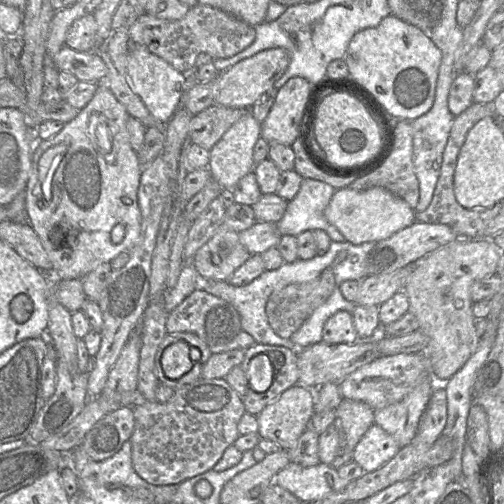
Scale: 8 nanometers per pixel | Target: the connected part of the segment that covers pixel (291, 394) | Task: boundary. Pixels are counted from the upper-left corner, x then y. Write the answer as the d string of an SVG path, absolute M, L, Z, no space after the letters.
M297 384L257 415L258 435L289 451L309 428L313 415L314 391Z

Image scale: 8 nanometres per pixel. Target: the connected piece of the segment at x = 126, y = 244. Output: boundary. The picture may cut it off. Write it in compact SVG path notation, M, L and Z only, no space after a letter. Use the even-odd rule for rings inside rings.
M105 81L97 83L98 87L91 101L79 111L78 115L66 123L55 136L35 142L32 152L32 165L26 185L26 212L31 225L47 253L52 272L56 280L80 279L95 270L103 263L110 263L120 253L129 253L138 243L141 233L141 212L137 193L140 184L141 164L137 152L130 144L127 130L129 114L126 108L117 100ZM98 124L106 124L111 147L115 149L115 160L112 164L106 162L104 154L97 147L99 134ZM129 198L129 204L123 202ZM117 224L125 227L124 237L114 243L111 240L112 229ZM50 232L62 233L62 244L56 244L50 239Z

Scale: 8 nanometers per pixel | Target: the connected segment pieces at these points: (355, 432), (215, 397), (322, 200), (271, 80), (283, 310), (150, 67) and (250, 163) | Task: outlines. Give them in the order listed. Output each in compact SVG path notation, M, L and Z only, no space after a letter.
M343 398L335 410L337 425L344 432L350 450L354 450L374 424L374 410L362 401Z
M199 378L192 384L174 390L174 396L169 402L139 399L132 409L135 419L130 438L133 467L142 479L155 486L179 485L185 480L212 470L225 450L240 436L238 423L246 413L242 398L225 378Z
M303 178L299 192L288 202L282 219L276 224L280 235L297 237L305 231L323 230L333 242L346 242L324 216L335 191L329 184Z
M274 48L264 50L244 59L227 71L220 73L212 83L214 103L228 108L250 110L254 103L273 86L286 72L290 64L290 54L286 49Z
M327 269L312 281L290 284L273 292L266 304L271 329L277 336L290 339L329 298L334 287L334 275Z
M132 43L127 56L127 71L135 93L153 119L160 125L166 125L182 104L182 98L189 87L189 76L175 70L165 60L152 54L147 47Z
M246 113L211 149L208 170L221 189L232 189L244 176L253 172L256 165L253 160L254 147L260 137L261 123L251 113Z

